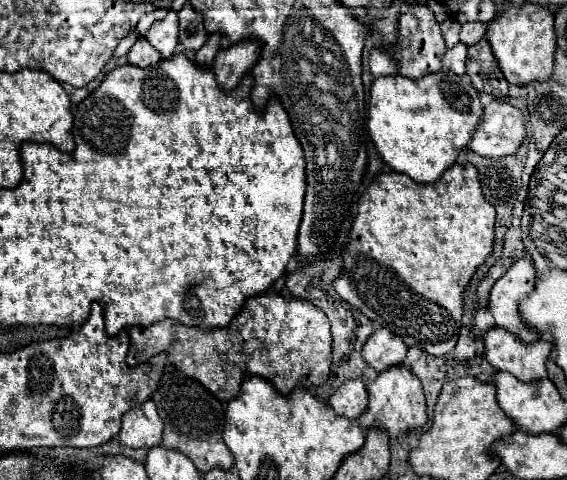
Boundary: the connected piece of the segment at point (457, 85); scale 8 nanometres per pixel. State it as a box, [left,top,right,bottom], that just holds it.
[368,69,482,183]

